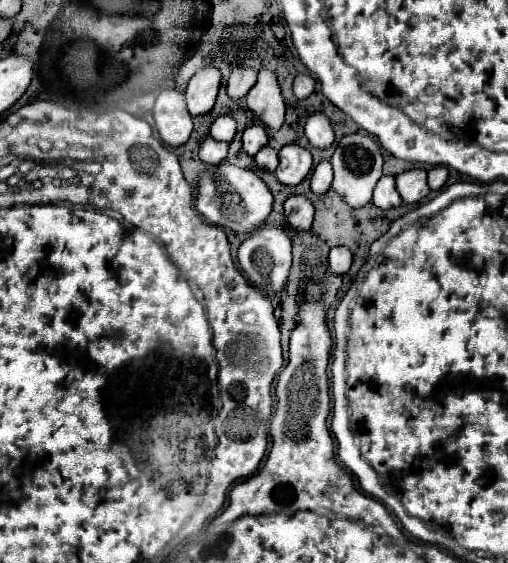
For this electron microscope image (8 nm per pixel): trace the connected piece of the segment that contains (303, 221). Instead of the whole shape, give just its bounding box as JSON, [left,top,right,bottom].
[284,196,314,232]

